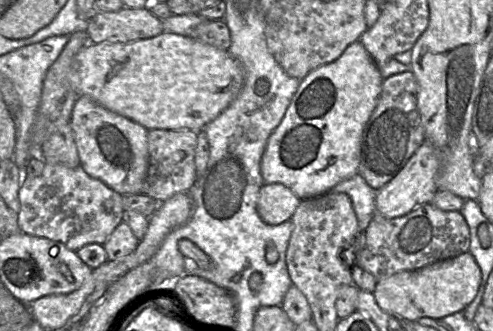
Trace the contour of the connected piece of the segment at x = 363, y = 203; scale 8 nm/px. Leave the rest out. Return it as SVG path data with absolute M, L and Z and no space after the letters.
M359 174L341 181L330 192L345 193L352 202L357 219L362 225L367 225L376 213L376 192Z

